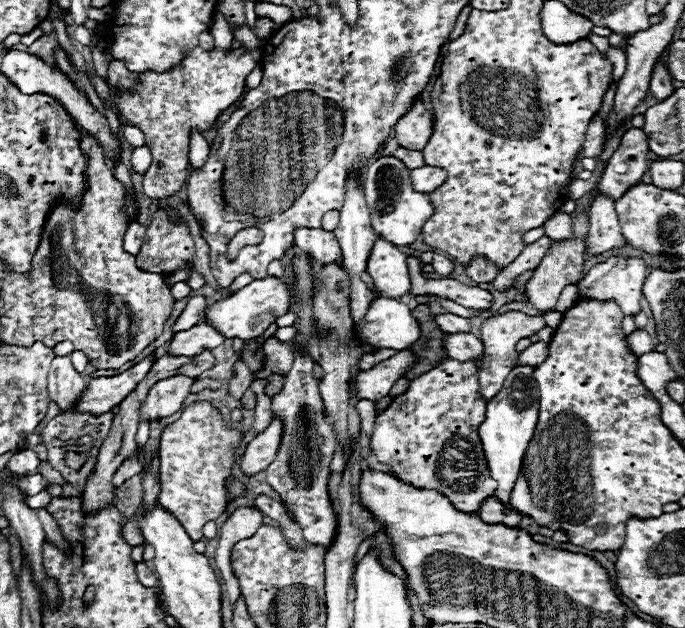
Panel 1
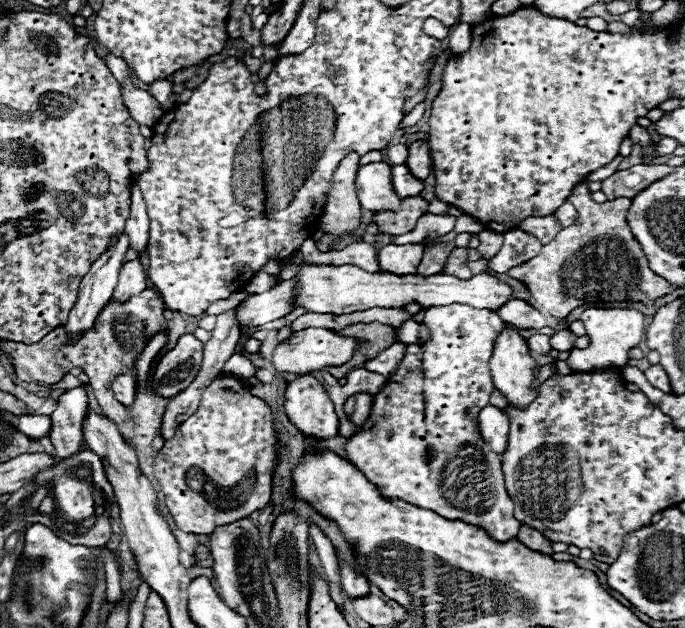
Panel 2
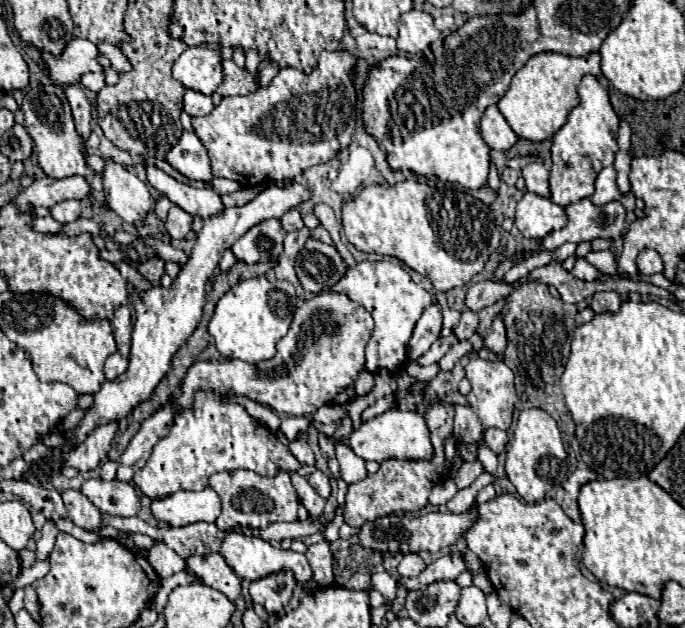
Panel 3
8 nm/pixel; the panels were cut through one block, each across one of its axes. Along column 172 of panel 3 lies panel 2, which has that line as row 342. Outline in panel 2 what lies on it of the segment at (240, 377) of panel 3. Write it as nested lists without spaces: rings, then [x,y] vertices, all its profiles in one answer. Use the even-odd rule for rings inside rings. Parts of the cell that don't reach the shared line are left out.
[[[406,320],[406,322],[402,322],[398,328],[394,328],[396,330],[396,338],[398,338],[398,342],[402,342],[402,344],[422,344],[424,340],[428,340],[428,336],[430,336],[430,332],[428,332],[428,328],[424,326],[424,324],[420,324],[420,322],[416,322],[416,320]]]

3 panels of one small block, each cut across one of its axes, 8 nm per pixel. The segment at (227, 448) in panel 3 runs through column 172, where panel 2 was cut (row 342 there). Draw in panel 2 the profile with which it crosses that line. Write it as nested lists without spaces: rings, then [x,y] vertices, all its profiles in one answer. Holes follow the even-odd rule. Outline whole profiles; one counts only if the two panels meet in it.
[[[450,304],[428,308],[424,324],[430,330],[430,340],[406,346],[402,362],[372,398],[368,420],[356,434],[346,438],[346,456],[364,472],[382,496],[428,508],[448,520],[480,526],[490,538],[508,542],[518,536],[522,524],[514,518],[514,502],[504,486],[500,458],[484,444],[478,428],[478,414],[490,404],[490,394],[496,390],[490,374],[490,356],[494,340],[500,334],[500,328],[504,328],[504,320],[492,310]]]

